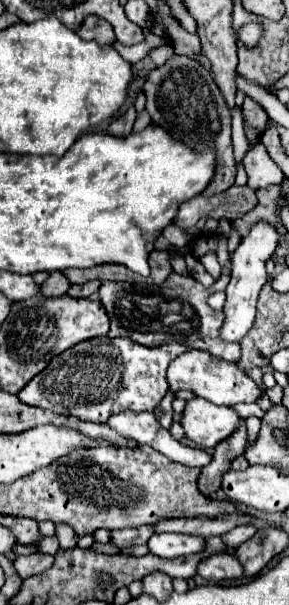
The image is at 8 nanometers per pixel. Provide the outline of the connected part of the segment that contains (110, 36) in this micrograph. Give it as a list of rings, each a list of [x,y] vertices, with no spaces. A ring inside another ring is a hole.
[[[86,18],[84,20],[84,24],[80,26],[80,30],[78,30],[78,36],[82,38],[82,40],[94,40],[98,46],[112,46],[114,42],[116,42],[116,38],[114,38],[114,30],[112,30],[112,26],[106,22],[106,20],[102,20],[102,18]]]

